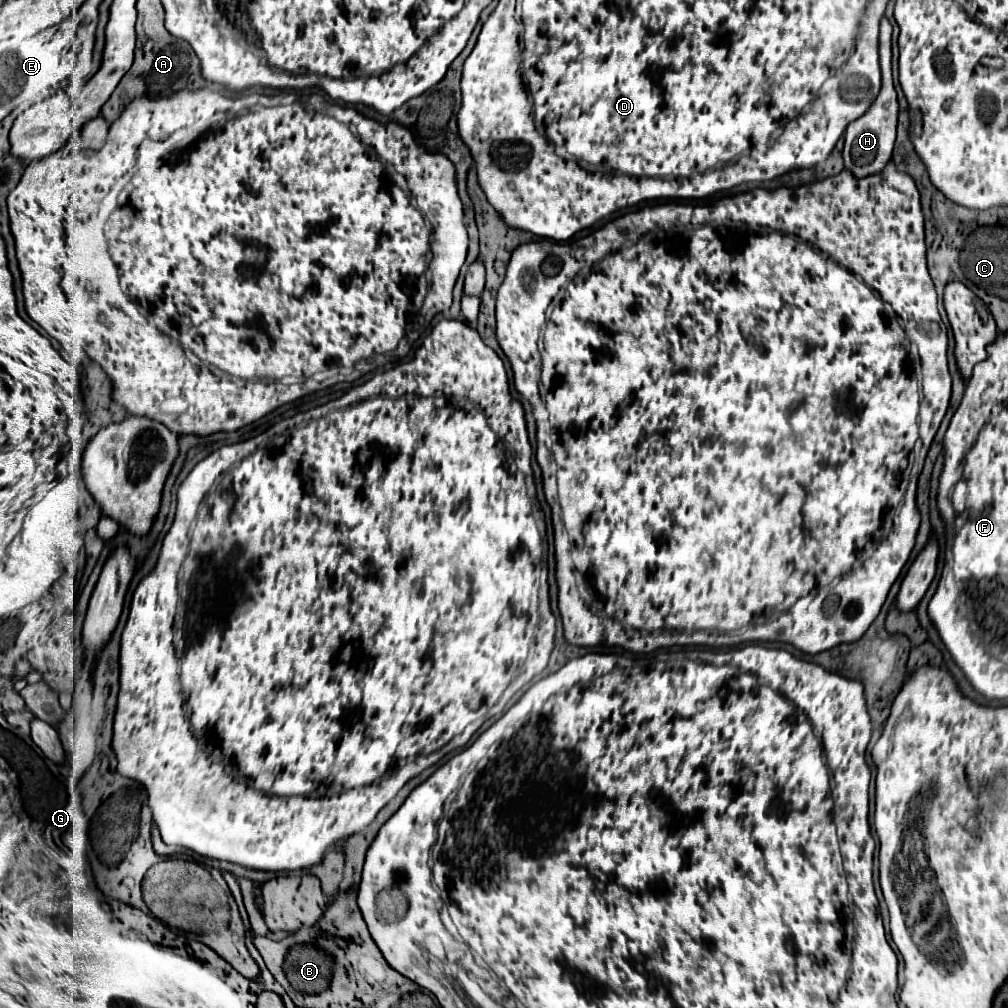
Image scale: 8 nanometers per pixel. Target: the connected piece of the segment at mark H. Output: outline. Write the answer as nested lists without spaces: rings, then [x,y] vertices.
[[[884,16],[880,22],[880,68],[882,68],[882,90],[878,94],[878,98],[872,102],[872,108],[868,108],[868,112],[864,112],[864,116],[860,116],[858,120],[854,120],[852,124],[848,124],[846,128],[846,142],[844,142],[844,164],[846,168],[856,176],[856,178],[864,178],[870,174],[878,174],[890,160],[892,156],[892,148],[894,148],[894,140],[896,140],[896,122],[898,122],[898,100],[896,100],[896,90],[892,84],[892,68],[890,68],[890,60],[892,60],[892,50],[890,50],[890,36],[892,36],[892,24],[888,22],[888,18]]]

